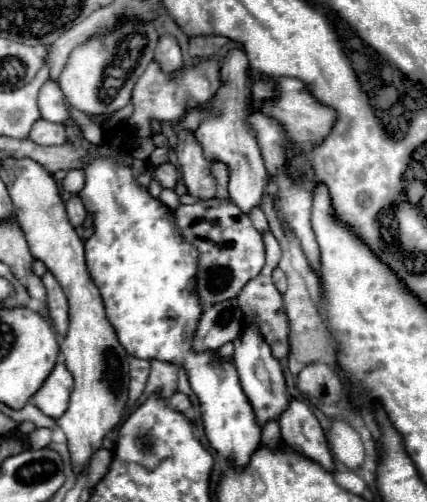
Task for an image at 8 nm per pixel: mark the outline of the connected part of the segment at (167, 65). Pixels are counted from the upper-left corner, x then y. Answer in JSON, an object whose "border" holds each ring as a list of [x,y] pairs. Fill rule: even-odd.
{"border":[[[162,36],[158,40],[156,52],[154,52],[154,60],[162,66],[164,72],[172,72],[178,70],[182,66],[182,54],[180,54],[180,46],[174,40],[174,36]]]}

